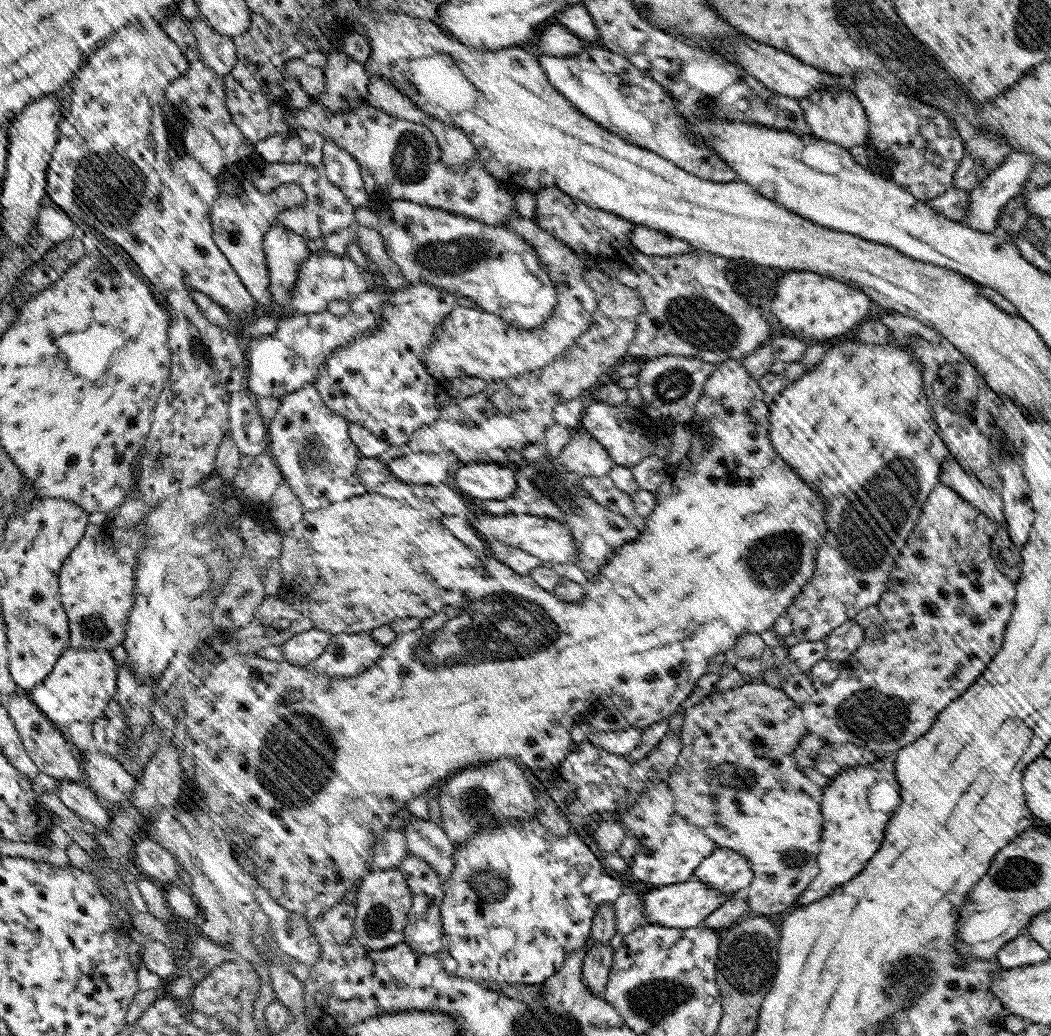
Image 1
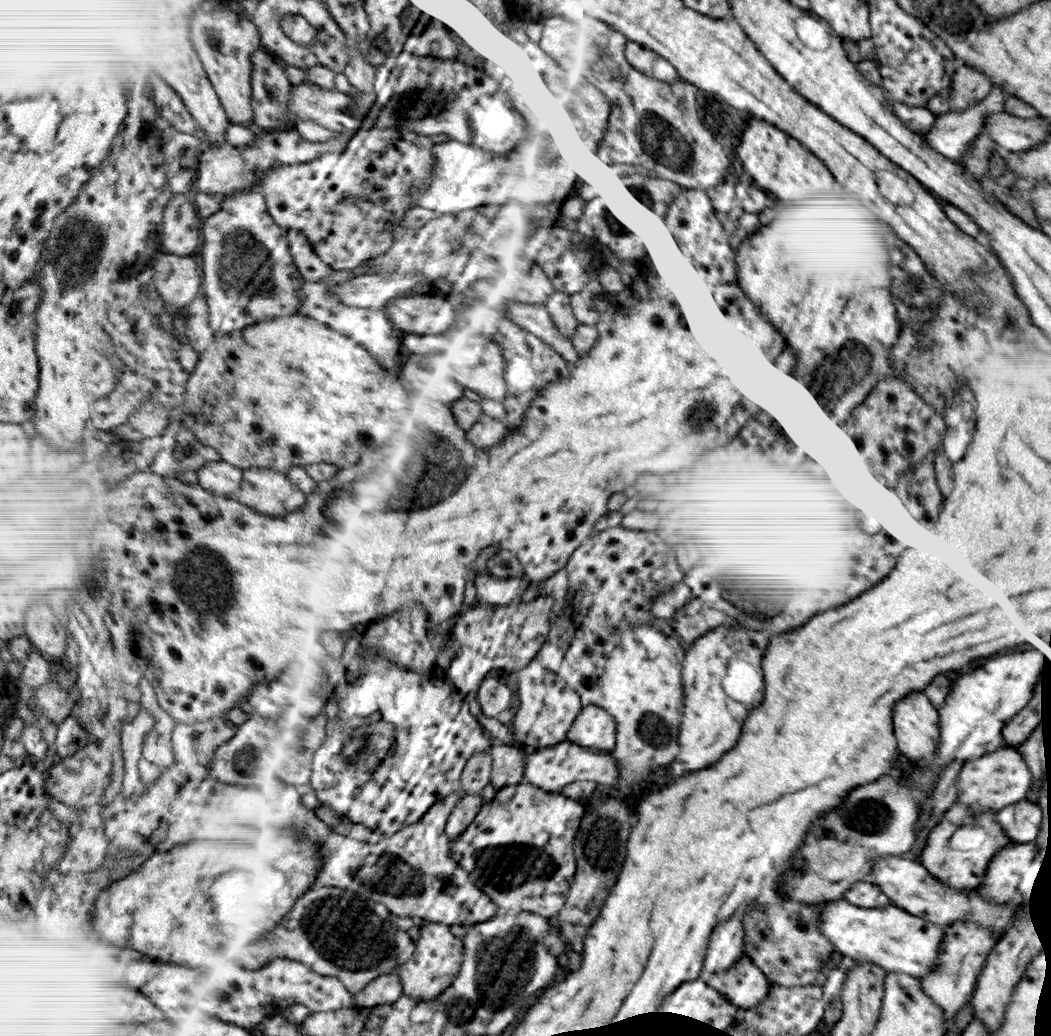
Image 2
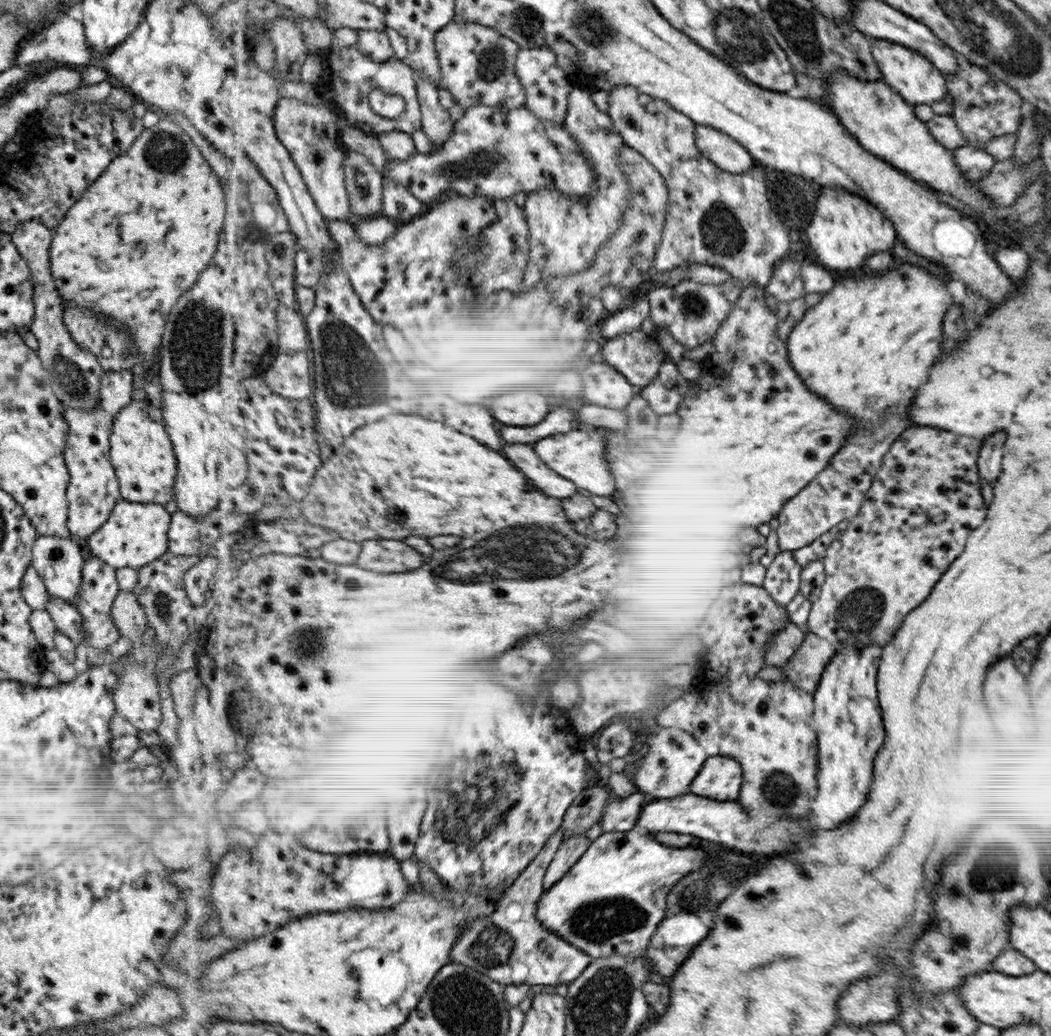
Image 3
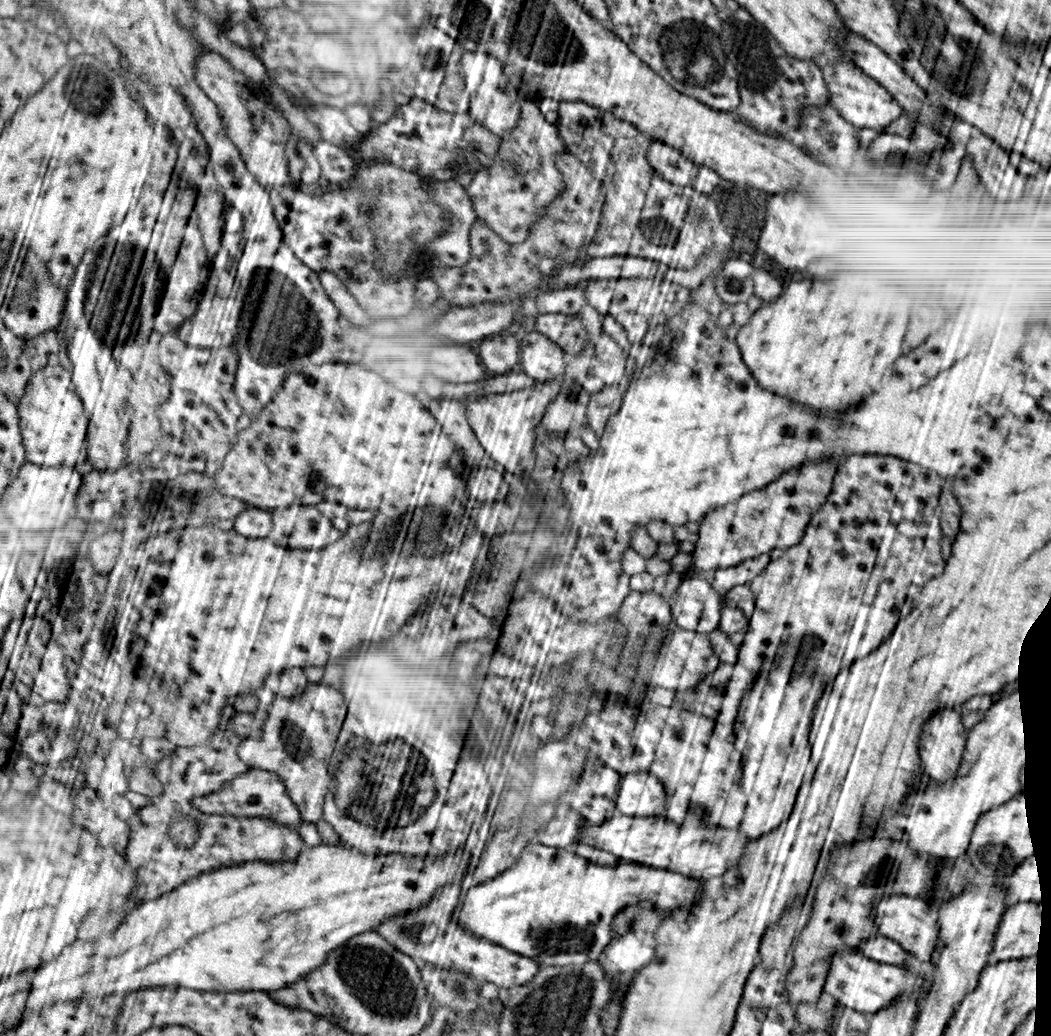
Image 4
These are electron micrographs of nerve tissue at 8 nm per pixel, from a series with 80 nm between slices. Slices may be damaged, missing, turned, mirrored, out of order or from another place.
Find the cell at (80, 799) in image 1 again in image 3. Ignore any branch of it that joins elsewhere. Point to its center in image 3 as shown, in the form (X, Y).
(66, 620)

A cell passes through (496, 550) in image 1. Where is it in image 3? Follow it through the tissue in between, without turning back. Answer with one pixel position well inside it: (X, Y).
(553, 484)

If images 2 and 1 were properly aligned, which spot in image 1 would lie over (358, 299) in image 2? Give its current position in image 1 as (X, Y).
(424, 472)

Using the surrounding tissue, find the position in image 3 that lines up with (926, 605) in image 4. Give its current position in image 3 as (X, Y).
(971, 553)

